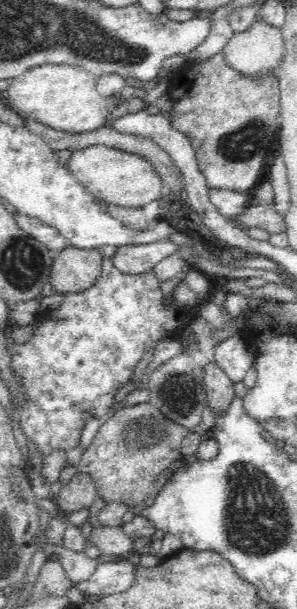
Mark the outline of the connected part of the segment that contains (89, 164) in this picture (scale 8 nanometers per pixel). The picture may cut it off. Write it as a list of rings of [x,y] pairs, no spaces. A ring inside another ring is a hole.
[[[92,145],[71,151],[65,167],[93,197],[123,207],[143,207],[151,201],[159,201],[163,197],[161,176],[153,169],[153,165],[140,155],[127,153],[105,145]]]

